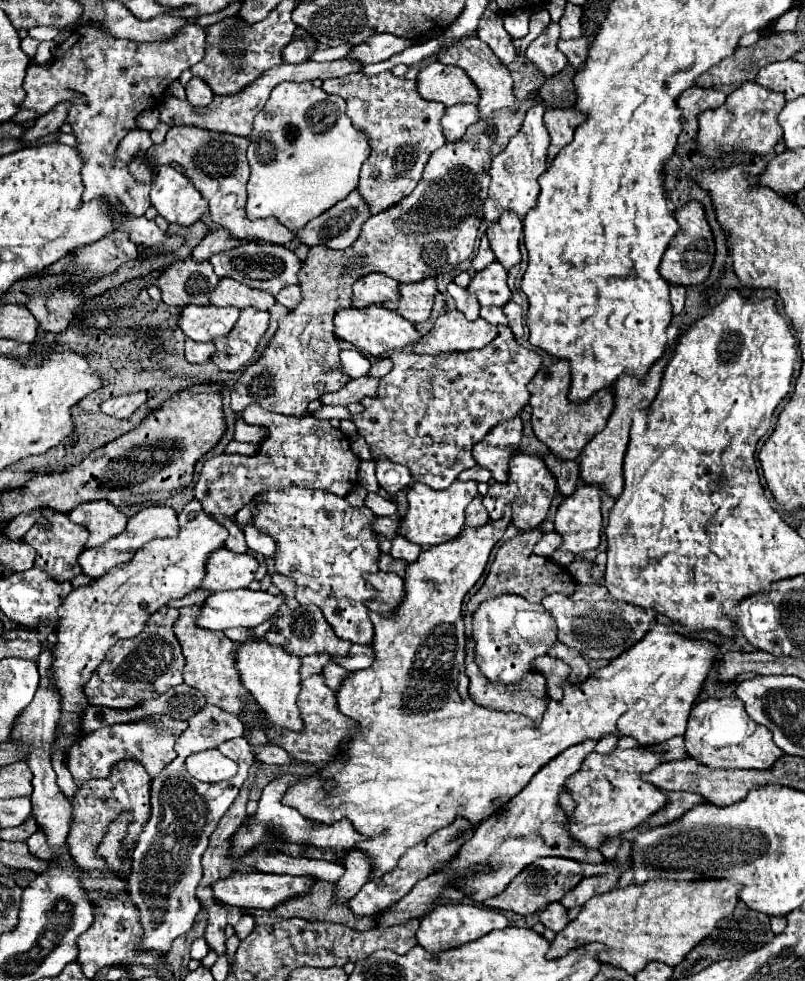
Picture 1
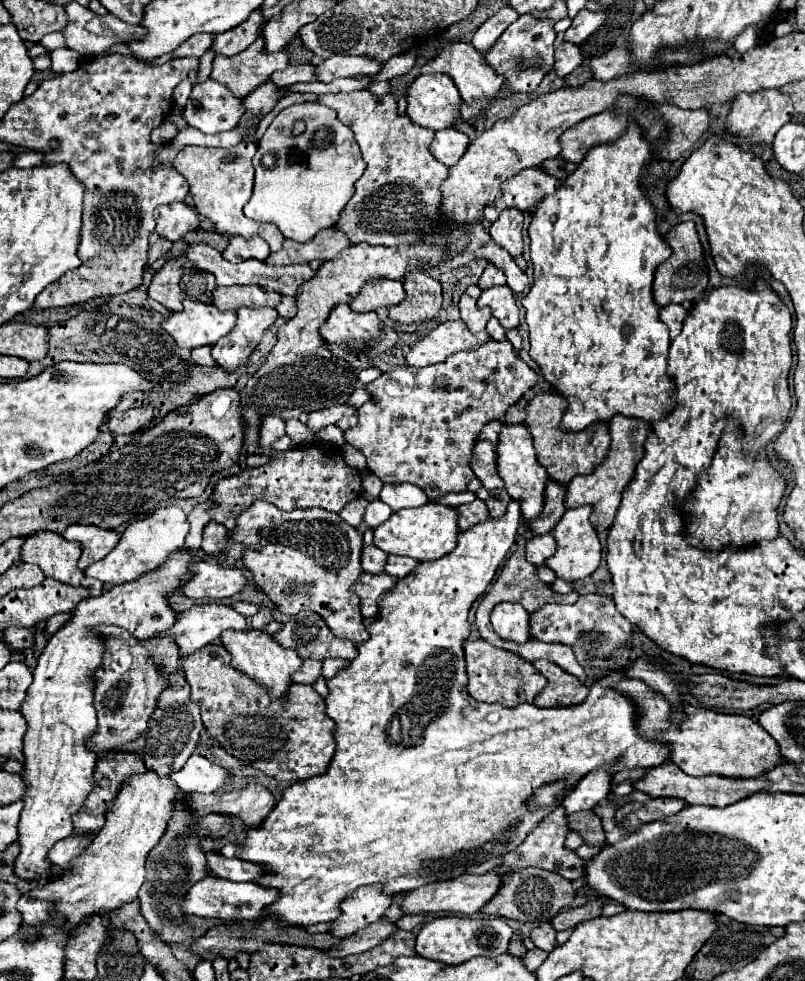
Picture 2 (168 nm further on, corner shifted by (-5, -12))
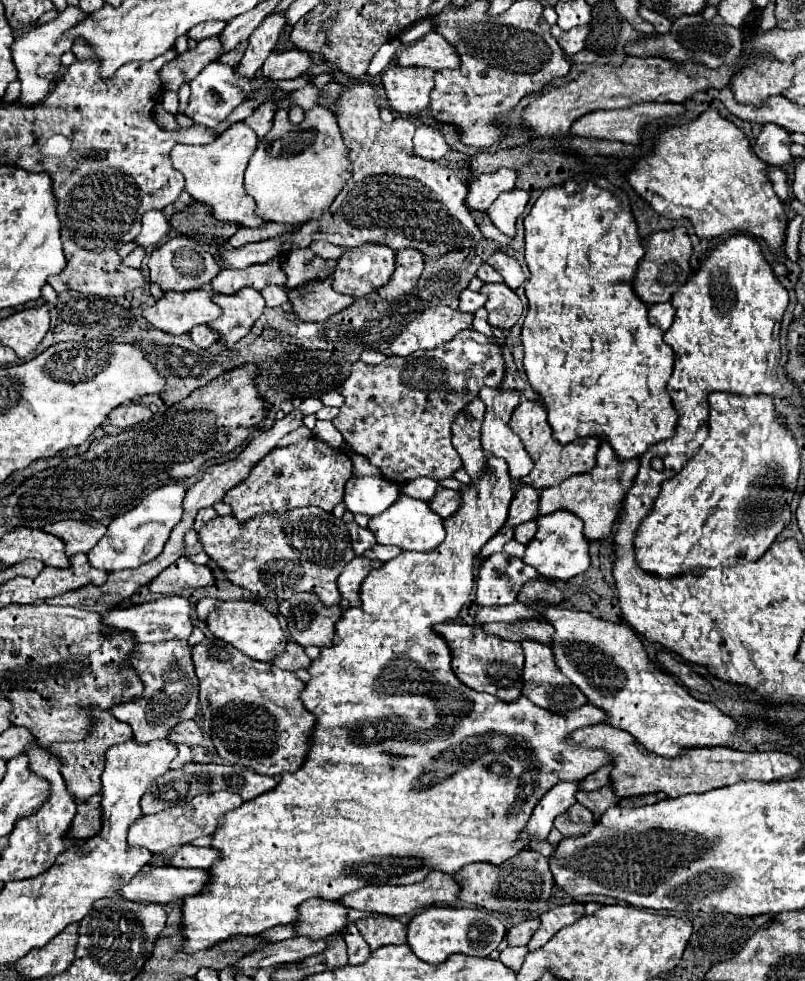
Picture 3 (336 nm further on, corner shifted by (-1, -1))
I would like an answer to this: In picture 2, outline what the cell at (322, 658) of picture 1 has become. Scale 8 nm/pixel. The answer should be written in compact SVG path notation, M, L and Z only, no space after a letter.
M304 659L304 661L302 661L302 667L294 673L292 681L294 681L294 683L312 685L312 683L320 677L320 669L322 669L322 663L320 663L320 661L314 661L314 659Z

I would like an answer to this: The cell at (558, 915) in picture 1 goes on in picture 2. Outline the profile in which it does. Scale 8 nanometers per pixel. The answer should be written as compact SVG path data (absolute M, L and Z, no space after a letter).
M542 923L530 931L530 939L538 949L552 951L554 943L556 943L556 931L552 929L550 923Z

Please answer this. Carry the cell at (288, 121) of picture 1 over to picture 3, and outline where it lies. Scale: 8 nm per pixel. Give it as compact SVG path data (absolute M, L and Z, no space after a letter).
M316 106L304 114L304 122L294 126L288 120L286 108L276 110L274 126L258 142L246 168L246 194L256 200L256 214L268 222L300 226L320 218L352 176L350 150L342 140L334 112Z

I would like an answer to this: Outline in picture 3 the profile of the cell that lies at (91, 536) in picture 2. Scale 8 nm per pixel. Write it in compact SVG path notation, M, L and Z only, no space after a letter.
M80 520L52 522L52 524L46 524L44 530L64 540L68 558L80 552L88 554L106 534L106 526L102 522L80 522Z

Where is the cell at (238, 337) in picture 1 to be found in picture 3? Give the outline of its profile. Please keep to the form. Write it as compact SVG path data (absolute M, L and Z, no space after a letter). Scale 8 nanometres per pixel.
M242 288L240 292L230 296L216 294L214 302L218 302L224 312L208 326L218 332L218 342L222 342L224 346L234 346L240 338L244 338L266 306L262 294L250 288Z

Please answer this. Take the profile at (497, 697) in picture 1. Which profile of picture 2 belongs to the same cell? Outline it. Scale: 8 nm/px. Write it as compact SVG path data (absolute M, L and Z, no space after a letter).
M484 639L478 641L466 641L464 643L464 655L466 655L466 671L468 671L468 693L476 701L484 703L500 703L504 707L516 707L520 703L532 703L534 697L544 689L546 677L542 677L532 663L526 659L498 649Z

